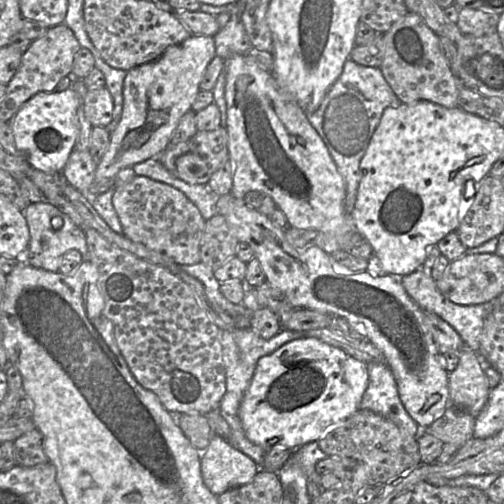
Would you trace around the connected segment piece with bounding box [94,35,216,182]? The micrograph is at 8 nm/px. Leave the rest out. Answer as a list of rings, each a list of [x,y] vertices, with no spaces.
[[[191,35],[182,43],[168,47],[156,60],[127,71],[122,116],[97,164],[94,182],[115,179],[123,168],[158,157],[169,146],[181,117],[191,110],[205,70],[215,56],[212,36]]]

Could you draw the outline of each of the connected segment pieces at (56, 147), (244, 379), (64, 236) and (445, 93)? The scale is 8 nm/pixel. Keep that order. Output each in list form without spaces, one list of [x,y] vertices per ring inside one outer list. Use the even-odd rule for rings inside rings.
[[[75,88],[38,92],[27,100],[10,121],[15,147],[28,163],[44,173],[61,173],[79,135],[78,107],[82,101]]]
[[[252,327],[245,328],[245,329],[234,329],[233,332],[230,332],[229,330],[221,329],[222,355],[223,355],[223,361],[224,361],[225,371],[226,371],[226,390],[224,396],[220,401],[218,411],[230,426],[231,431],[238,431],[243,438],[245,437],[248,441],[250,441],[246,437],[242,427],[242,423],[240,419],[240,405],[246,393],[246,390],[251,382],[259,358],[264,355],[271,354],[279,347],[281,347],[282,345],[284,345],[285,343],[291,340],[305,337],[305,333],[306,333],[305,331],[292,331],[292,330],[282,329],[274,337],[270,339],[264,339],[254,329],[252,329]]]
[[[48,202],[30,203],[23,210],[23,215],[29,228],[30,240],[27,249],[16,256],[19,263],[28,263],[35,268],[58,272],[61,258],[69,250],[78,250],[83,260],[89,260],[85,232],[57,207]],[[54,217],[62,219],[61,228],[54,229],[51,226]]]
[[[408,12],[383,34],[381,72],[403,104],[427,101],[446,108],[458,107],[459,81],[441,52],[439,36],[417,13]]]

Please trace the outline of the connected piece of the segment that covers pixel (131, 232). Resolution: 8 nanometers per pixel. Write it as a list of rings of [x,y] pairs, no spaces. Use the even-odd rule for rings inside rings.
[[[136,175],[130,182],[115,186],[112,204],[122,225],[122,234],[131,241],[145,245],[178,265],[201,262],[200,243],[205,219],[183,192],[149,177]]]

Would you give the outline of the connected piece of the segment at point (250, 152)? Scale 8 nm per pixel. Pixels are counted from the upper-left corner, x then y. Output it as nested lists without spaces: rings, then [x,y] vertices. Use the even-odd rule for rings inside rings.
[[[236,54],[225,60],[226,125],[228,155],[233,168],[230,193],[244,199],[250,191],[270,196],[285,214],[288,225],[298,229],[315,229],[329,234],[353,230],[351,214],[346,210],[346,188],[342,176],[325,144],[308,122],[306,114],[285,94],[271,72],[264,70],[248,54]]]

